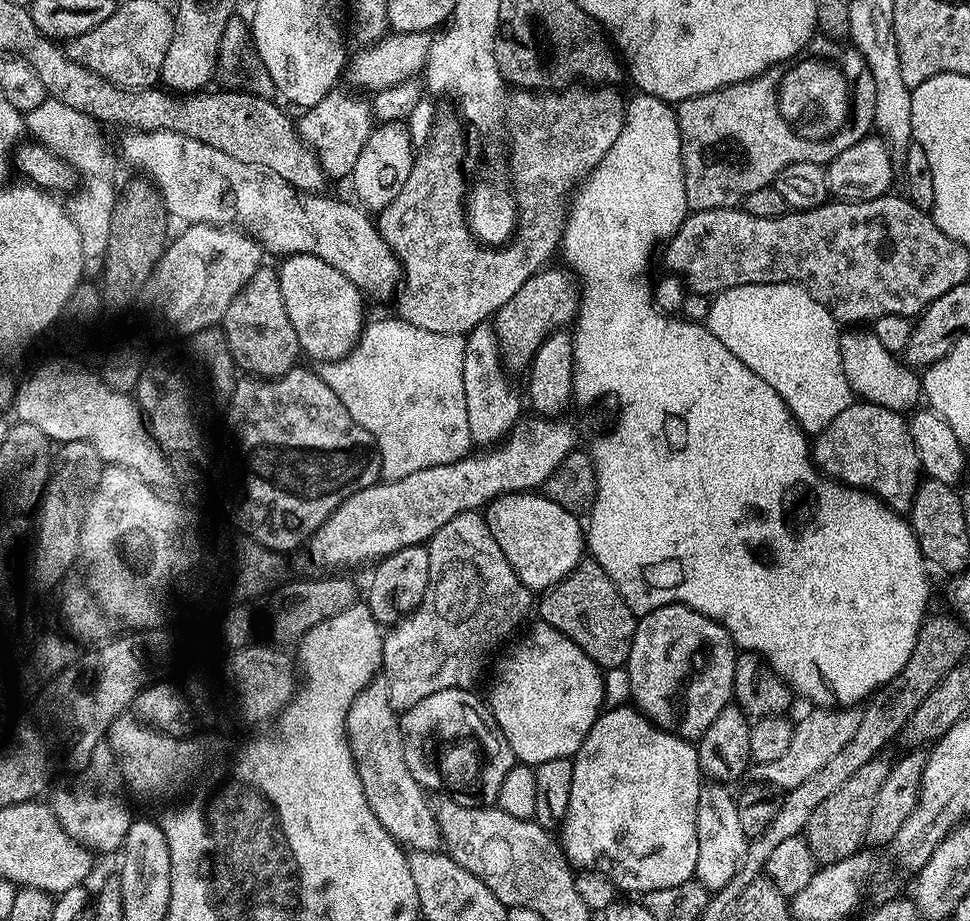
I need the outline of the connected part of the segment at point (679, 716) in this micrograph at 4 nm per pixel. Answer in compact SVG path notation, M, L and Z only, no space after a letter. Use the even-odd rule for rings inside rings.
M663 604L658 610L647 612L646 615L639 617L636 622L636 633L634 634L634 642L630 646L630 658L626 665L626 673L628 672L628 688L632 691L635 707L643 712L655 727L661 728L663 732L669 732L675 736L680 736L683 740L689 742L699 741L700 735L708 729L710 722L714 722L714 718L718 718L718 714L722 714L722 710L733 699L732 683L734 682L734 666L738 649L732 642L732 636L720 623L712 620L708 616L703 616L701 612L696 612L692 608L687 608L684 604Z

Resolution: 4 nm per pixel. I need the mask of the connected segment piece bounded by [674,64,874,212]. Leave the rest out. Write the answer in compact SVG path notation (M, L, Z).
M780 64L767 68L761 76L743 80L716 92L698 94L675 105L676 121L682 146L682 166L686 182L686 202L692 212L735 208L753 190L769 187L786 166L810 162L826 166L842 150L850 150L874 128L874 106L858 98L854 122L840 136L824 144L798 140L776 112L774 88Z

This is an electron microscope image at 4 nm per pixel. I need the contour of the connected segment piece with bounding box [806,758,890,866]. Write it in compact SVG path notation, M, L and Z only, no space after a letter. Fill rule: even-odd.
M877 758L860 767L850 782L845 782L839 790L834 790L814 814L810 814L810 822L806 829L808 849L817 865L833 864L842 858L850 858L861 851L866 834L866 822L870 822L870 810L874 810L874 798L878 798L878 790L882 790L882 782L886 782L889 761Z

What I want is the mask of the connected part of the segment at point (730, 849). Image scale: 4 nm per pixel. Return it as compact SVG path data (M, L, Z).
M719 782L701 787L698 794L696 811L696 829L698 830L698 862L695 879L709 890L719 890L736 876L736 869L744 860L744 851L748 849L749 837L742 834L742 825L738 822L736 796L731 787Z

